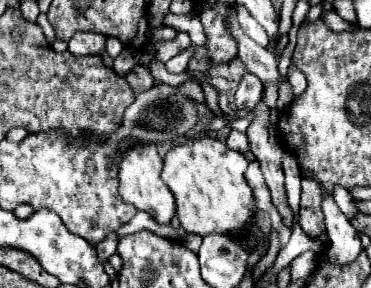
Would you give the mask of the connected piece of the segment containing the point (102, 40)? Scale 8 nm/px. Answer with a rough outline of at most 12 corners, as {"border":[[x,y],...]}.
{"border":[[76,32],[68,50],[76,56],[106,52],[106,36]]}

